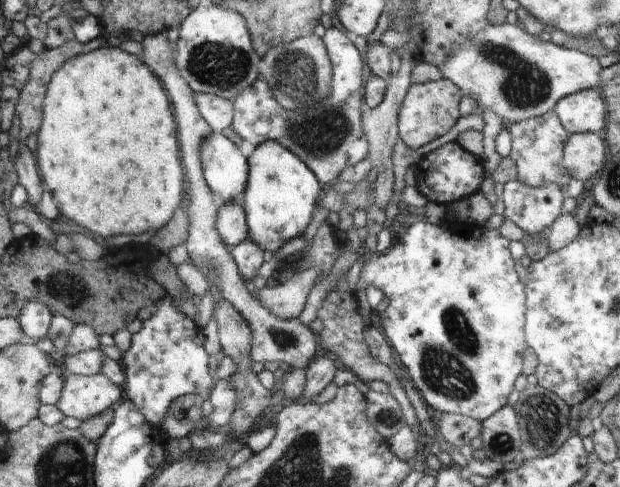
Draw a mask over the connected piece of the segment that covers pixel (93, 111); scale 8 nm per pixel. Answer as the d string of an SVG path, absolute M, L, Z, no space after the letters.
M92 45L86 52L68 61L56 75L51 83L47 100L45 101L45 117L43 128L38 135L39 150L37 151L42 177L47 189L54 195L56 203L60 205L64 220L72 220L90 229L94 235L112 237L112 235L142 235L164 227L174 213L182 206L184 201L184 169L180 161L180 149L176 139L176 124L170 113L168 97L156 79L156 75L135 55L125 52L116 45Z

